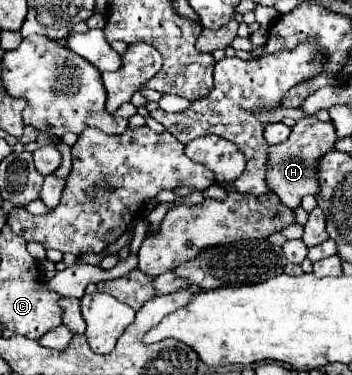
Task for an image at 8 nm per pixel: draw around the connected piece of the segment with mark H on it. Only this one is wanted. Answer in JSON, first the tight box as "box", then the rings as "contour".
{"box":[267,118,335,208],"contour":[[[303,118],[299,120],[291,136],[277,146],[277,152],[267,152],[267,186],[273,194],[279,196],[279,200],[289,206],[297,208],[301,206],[303,196],[307,194],[319,194],[319,180],[317,180],[317,166],[319,160],[333,150],[335,146],[335,128],[331,122],[319,122],[317,118]]]}

